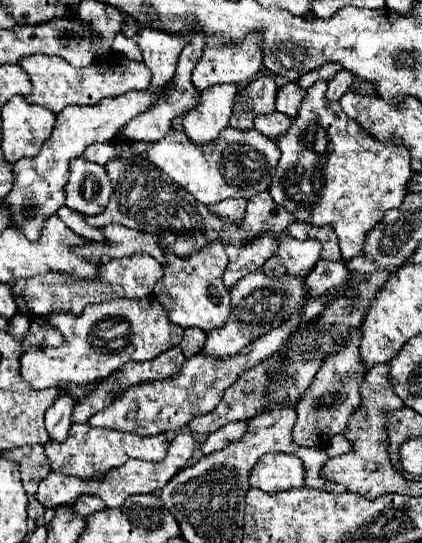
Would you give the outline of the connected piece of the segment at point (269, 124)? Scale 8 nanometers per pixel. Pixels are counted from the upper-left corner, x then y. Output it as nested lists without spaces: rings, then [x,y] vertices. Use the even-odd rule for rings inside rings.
[[[275,111],[273,115],[261,115],[257,117],[255,123],[255,129],[271,141],[277,141],[281,135],[285,135],[289,127],[291,127],[291,119],[287,115],[281,115],[279,111]]]

